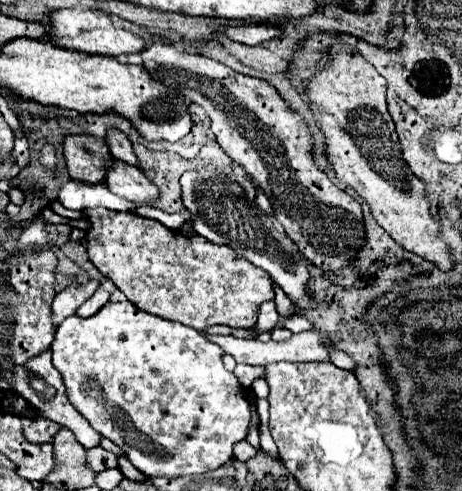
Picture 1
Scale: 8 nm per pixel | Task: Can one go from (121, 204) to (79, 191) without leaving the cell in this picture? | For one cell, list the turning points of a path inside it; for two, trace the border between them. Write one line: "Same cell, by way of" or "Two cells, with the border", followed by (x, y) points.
Same cell, by way of (81, 190)

